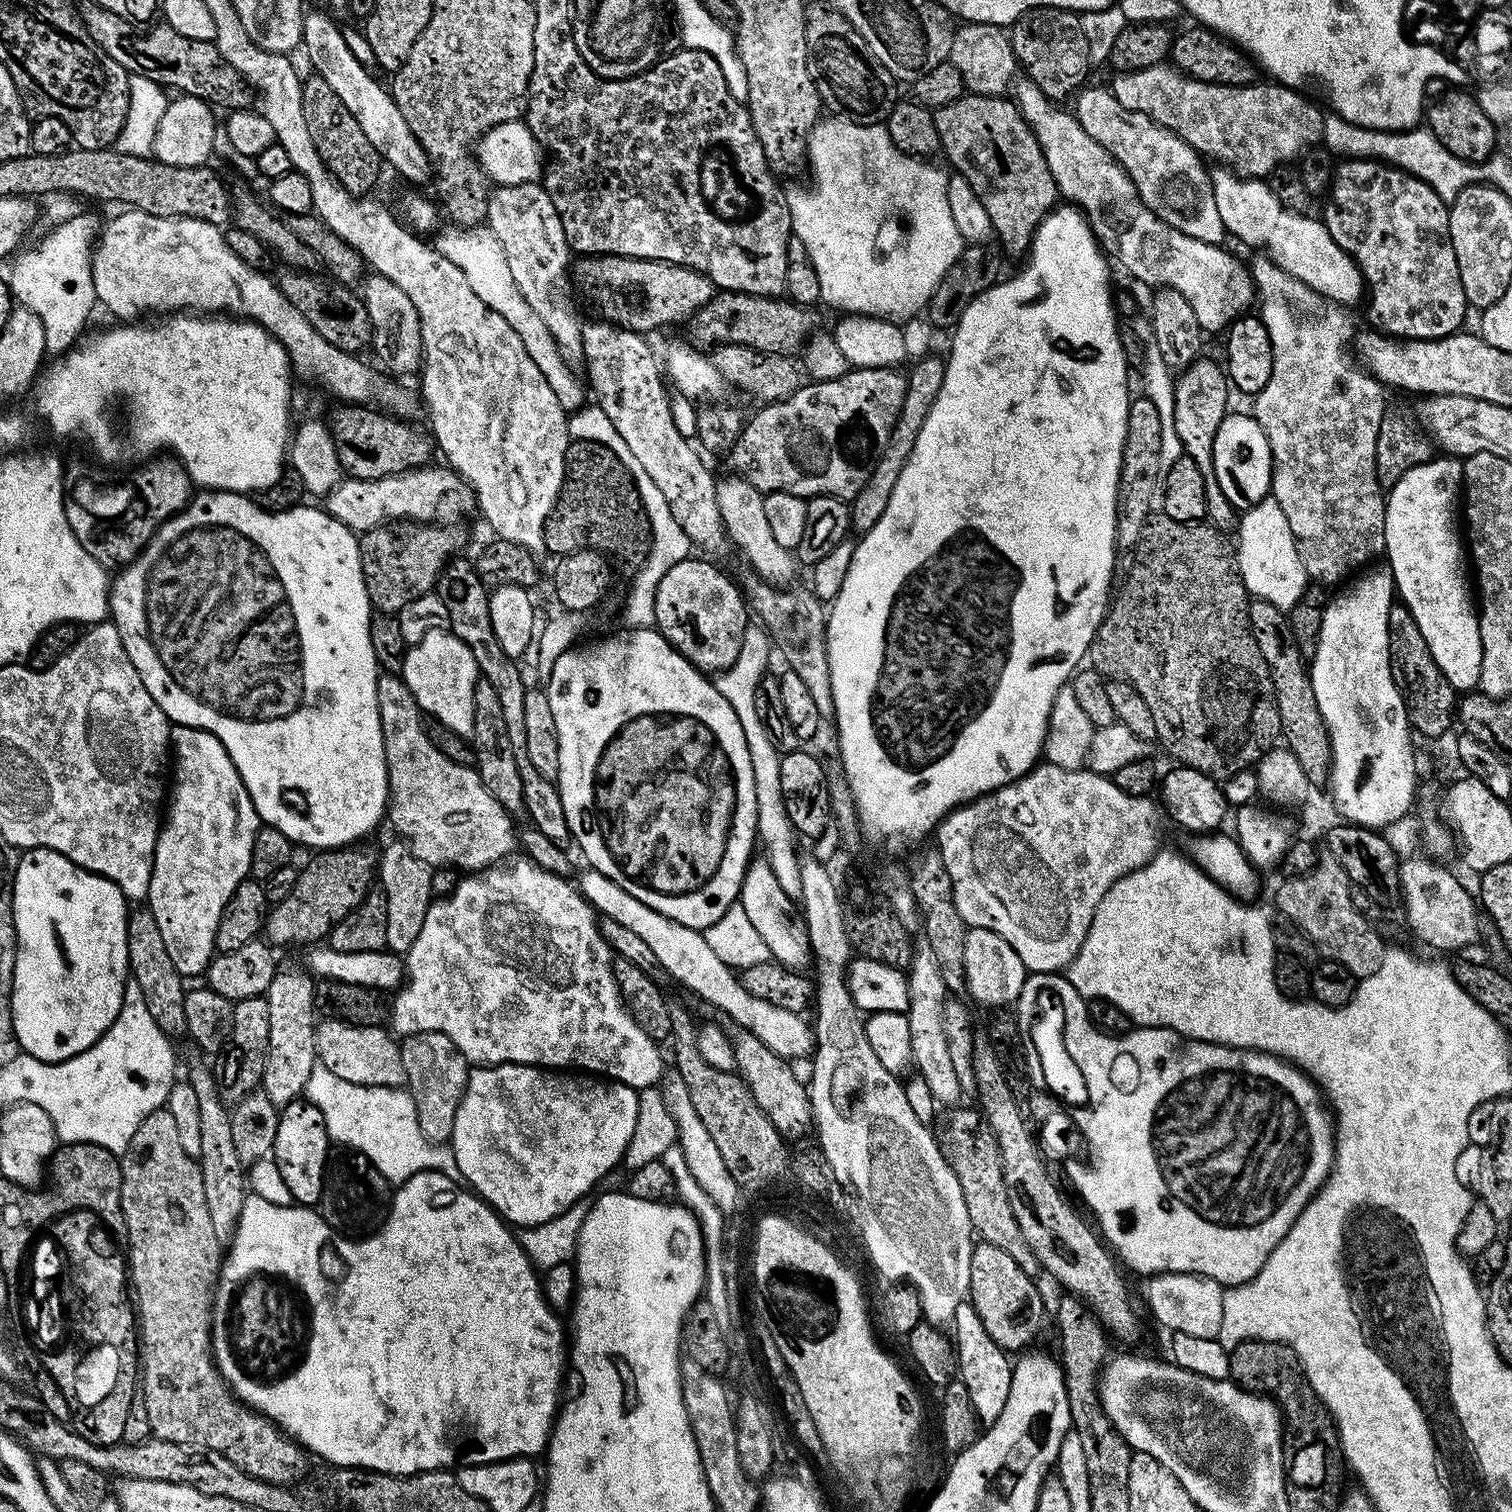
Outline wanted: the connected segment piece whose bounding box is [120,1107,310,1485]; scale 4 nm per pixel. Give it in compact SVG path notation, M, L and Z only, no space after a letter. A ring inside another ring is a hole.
M167 1107L151 1112L134 1130L134 1138L130 1138L127 1150L120 1156L120 1169L122 1170L122 1214L126 1218L126 1264L130 1269L130 1288L134 1293L134 1304L138 1309L138 1384L142 1389L142 1399L150 1417L150 1430L152 1436L157 1440L166 1442L178 1442L190 1446L202 1446L210 1450L218 1450L225 1458L230 1458L238 1470L246 1470L254 1478L262 1478L264 1482L271 1484L291 1485L308 1468L310 1456L297 1441L289 1438L281 1432L279 1427L268 1420L260 1412L255 1412L247 1407L242 1401L237 1400L222 1374L216 1369L216 1361L212 1359L212 1294L216 1286L216 1280L220 1277L220 1266L222 1263L222 1245L214 1235L214 1229L210 1222L210 1209L206 1207L206 1194L202 1187L202 1170L197 1157L186 1154L182 1150L182 1142L178 1138L178 1126L174 1117L168 1113Z

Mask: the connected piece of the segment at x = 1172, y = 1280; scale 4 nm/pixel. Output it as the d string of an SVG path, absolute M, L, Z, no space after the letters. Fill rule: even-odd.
M1161 1272L1149 1279L1148 1308L1156 1315L1156 1320L1162 1327L1168 1328L1169 1333L1181 1332L1194 1334L1194 1338L1217 1339L1222 1330L1222 1298L1224 1288L1217 1280L1208 1276L1194 1276L1191 1272Z

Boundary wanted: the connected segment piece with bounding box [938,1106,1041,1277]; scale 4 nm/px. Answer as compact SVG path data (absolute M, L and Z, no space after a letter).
M956 1106L949 1111L952 1113L945 1118L940 1132L938 1128L938 1143L940 1153L958 1178L958 1186L962 1186L962 1198L966 1198L966 1214L970 1214L973 1233L983 1243L998 1246L998 1250L1006 1250L1006 1254L1010 1254L1010 1258L1018 1262L1027 1276L1035 1277L1041 1271L1040 1263L1036 1260L1034 1250L1030 1250L1030 1246L1022 1238L1022 1230L1018 1226L1018 1218L1014 1218L1014 1210L1010 1210L998 1142L991 1134L980 1136L982 1116L975 1107L962 1107Z

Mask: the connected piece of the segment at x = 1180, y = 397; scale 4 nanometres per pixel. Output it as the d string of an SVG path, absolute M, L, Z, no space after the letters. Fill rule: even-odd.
M1199 358L1183 369L1175 377L1175 382L1174 430L1178 430L1183 455L1194 458L1194 462L1198 462L1198 470L1202 470L1202 478L1206 482L1207 523L1225 534L1231 533L1231 528L1233 531L1238 524L1238 509L1228 501L1226 494L1222 494L1222 486L1218 486L1218 478L1214 474L1214 434L1218 434L1218 426L1222 426L1230 412L1230 381L1221 365L1219 368L1214 361Z

